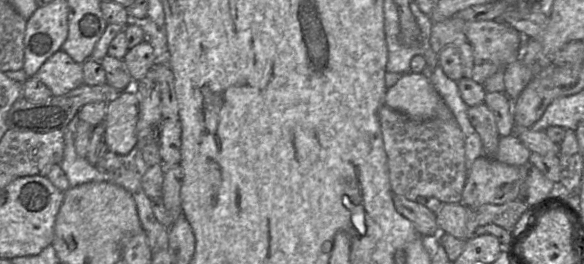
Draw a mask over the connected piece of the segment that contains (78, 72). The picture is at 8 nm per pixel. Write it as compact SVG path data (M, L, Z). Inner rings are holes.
M63 50L50 56L34 76L49 88L53 96L63 95L83 84L82 65Z

